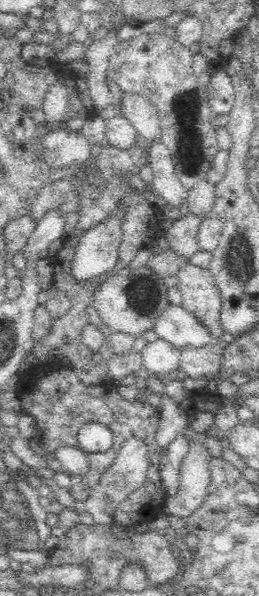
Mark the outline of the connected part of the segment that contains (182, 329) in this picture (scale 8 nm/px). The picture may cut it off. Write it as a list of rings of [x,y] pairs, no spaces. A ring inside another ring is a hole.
[[[168,304],[156,318],[153,330],[159,339],[180,349],[186,347],[198,349],[204,345],[214,345],[218,341],[212,338],[212,334],[204,325],[182,305]]]

